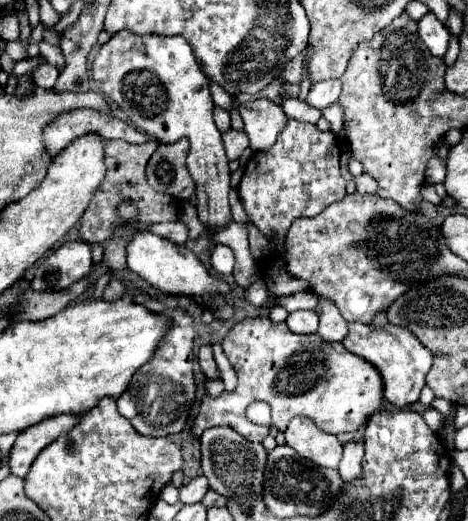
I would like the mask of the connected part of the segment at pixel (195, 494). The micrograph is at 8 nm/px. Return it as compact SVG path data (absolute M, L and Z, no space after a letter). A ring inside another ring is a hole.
M196 476L180 488L180 504L196 504L204 498L206 492L208 492L206 476Z

